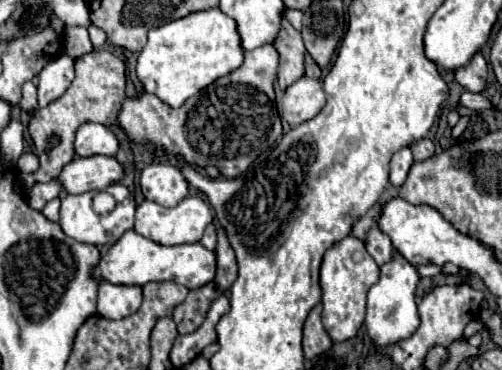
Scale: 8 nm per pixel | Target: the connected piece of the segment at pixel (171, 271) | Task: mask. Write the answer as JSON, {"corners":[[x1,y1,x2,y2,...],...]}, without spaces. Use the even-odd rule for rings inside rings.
{"corners":[[136,231,124,233,106,255,102,255,98,267,94,269,94,275,98,279,118,283,118,285,144,285,148,281,174,281,180,285,186,285,188,289,198,289,212,281,216,275,216,253,208,251,200,243,192,245,158,245]]}

